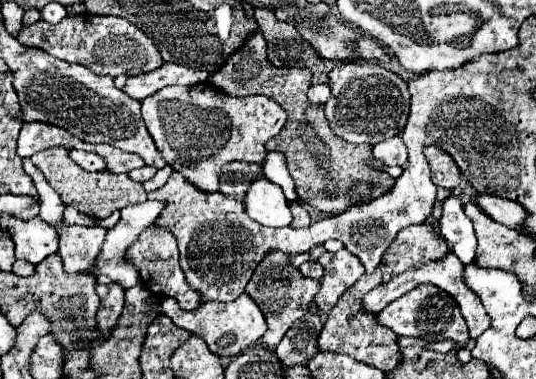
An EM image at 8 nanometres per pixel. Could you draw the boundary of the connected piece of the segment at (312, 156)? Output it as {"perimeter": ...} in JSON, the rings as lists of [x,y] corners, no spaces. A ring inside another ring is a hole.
{"perimeter":[[[257,30],[249,40],[247,46],[231,54],[223,70],[211,74],[211,84],[217,86],[221,92],[229,96],[269,96],[283,106],[287,112],[287,122],[273,140],[267,142],[265,150],[279,150],[287,158],[289,174],[295,180],[297,196],[303,204],[319,208],[327,214],[341,214],[349,206],[355,204],[355,196],[349,194],[351,184],[355,182],[373,182],[373,196],[381,196],[393,188],[393,178],[387,172],[375,170],[381,166],[371,156],[369,144],[349,144],[343,138],[337,138],[335,132],[329,128],[321,104],[311,104],[307,100],[309,90],[309,70],[279,70],[269,64],[267,60],[267,42],[263,34]],[[313,190],[317,190],[317,198],[313,200]]]}

